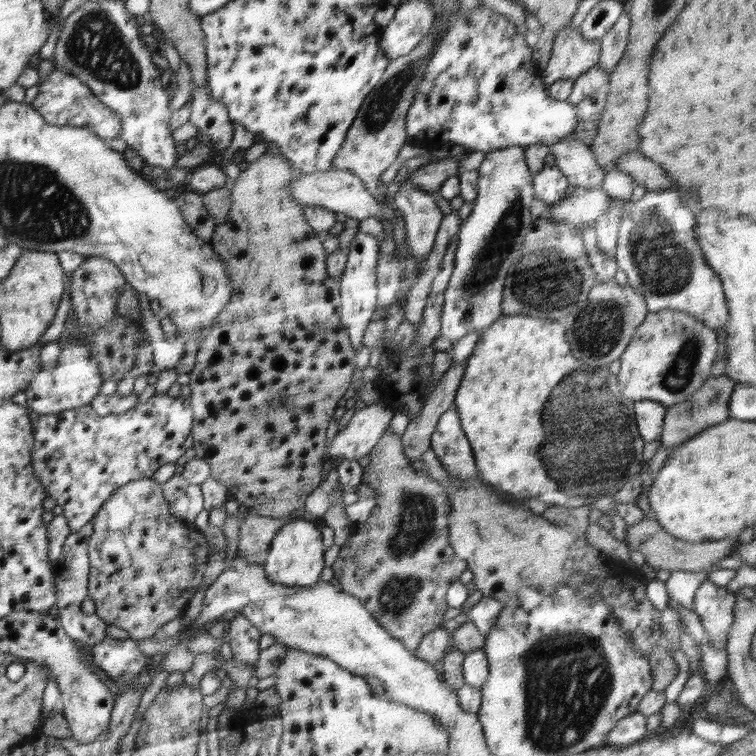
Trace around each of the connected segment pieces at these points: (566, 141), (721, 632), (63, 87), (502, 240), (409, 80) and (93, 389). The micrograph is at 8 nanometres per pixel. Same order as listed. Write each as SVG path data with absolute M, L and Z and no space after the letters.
M564 137L547 147L549 148L549 153L552 154L554 160L556 160L555 166L558 167L560 172L568 179L571 189L576 187L590 189L603 184L605 173L602 172L602 168L598 166L594 151L589 145L586 145L580 140L576 140L575 137Z
M710 580L700 584L694 595L692 611L700 617L700 624L710 635L712 644L726 648L730 625L734 621L736 594L727 586L717 586Z
M54 68L54 71L40 81L38 96L34 98L34 102L30 105L40 111L48 124L70 125L90 129L100 139L104 139L104 142L108 143L108 145L114 137L120 136L120 131L122 131L122 118L114 110L104 106L104 103L100 102L92 94L92 90L84 82L80 82L76 76L66 74L66 72L58 70L58 68Z
M508 146L488 152L480 167L477 182L477 197L475 198L474 210L462 223L458 234L458 246L454 254L454 271L444 292L444 305L440 338L450 340L452 346L464 338L470 332L483 331L488 328L502 314L502 293L504 293L504 278L508 274L508 268L512 264L512 254L522 249L524 238L530 231L534 217L530 213L530 204L535 198L533 192L533 174L526 164L524 146Z
M447 15L433 21L430 32L424 36L420 44L408 54L389 60L384 74L378 84L364 99L362 106L356 113L350 129L346 131L346 137L342 141L342 147L332 159L332 169L354 172L365 184L368 193L376 198L381 204L387 203L385 189L378 184L380 175L398 158L400 148L407 142L406 138L406 115L414 99L414 91L418 81L424 75L424 69L428 65L428 59L432 57L436 37L446 27Z
M72 338L68 342L64 340L60 346L58 366L54 370L44 369L36 374L30 388L24 391L28 407L38 414L54 414L88 405L100 394L103 380L98 372L98 364L93 360L91 348L85 346L82 338Z

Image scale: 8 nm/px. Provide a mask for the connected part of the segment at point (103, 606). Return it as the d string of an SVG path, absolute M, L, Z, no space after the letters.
M153 477L128 482L128 484L116 490L116 493L112 494L112 497L108 498L106 502L103 502L100 510L94 515L92 521L94 521L94 530L88 544L88 558L90 563L88 598L94 600L96 607L95 613L109 625L114 624L114 626L126 630L129 634L129 638L132 640L148 640L148 638L153 638L154 634L158 632L158 628L162 628L164 624L170 622L174 617L185 614L185 610L194 598L194 594L196 594L200 585L203 584L203 574L205 572L210 548L205 536L202 532L197 530L196 526L186 524L184 520L180 520L180 518L170 512L170 506L168 502L166 502L166 498L162 495L161 484L154 481Z

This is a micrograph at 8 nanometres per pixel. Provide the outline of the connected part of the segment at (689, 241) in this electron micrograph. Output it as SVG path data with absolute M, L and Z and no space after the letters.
M666 189L646 191L638 201L622 199L622 202L624 202L622 203L624 208L621 210L622 238L620 238L620 244L616 246L613 258L616 259L619 270L626 272L627 284L644 297L649 312L682 310L696 320L704 322L706 326L716 332L721 328L726 330L729 310L723 285L712 267L706 263L694 232L696 214L692 210L688 210L686 204L682 204L680 192Z

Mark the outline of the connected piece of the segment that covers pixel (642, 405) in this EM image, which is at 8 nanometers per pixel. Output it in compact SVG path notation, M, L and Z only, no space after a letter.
M652 400L637 401L634 414L637 419L637 427L640 436L650 442L656 440L662 434L663 418L666 407Z

